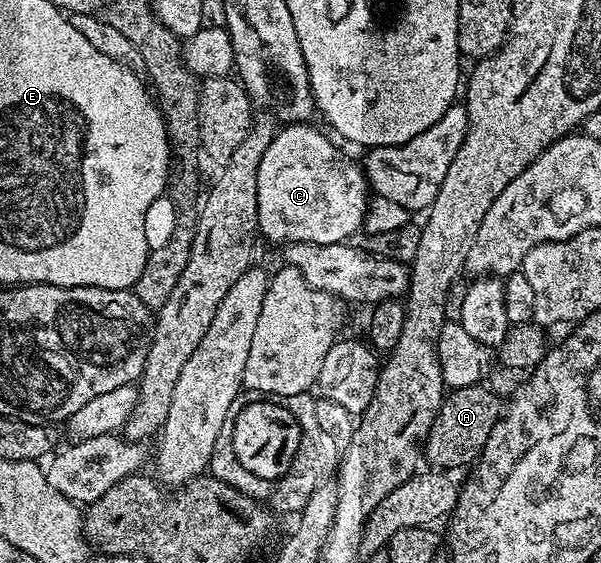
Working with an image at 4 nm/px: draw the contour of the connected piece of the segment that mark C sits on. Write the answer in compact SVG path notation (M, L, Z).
M304 122L283 126L275 134L272 145L268 145L264 158L260 160L260 173L256 173L258 229L263 240L271 239L272 242L278 243L277 245L346 243L349 235L361 232L366 222L366 204L372 198L372 191L367 184L365 170L359 164L357 167L333 143L335 140L325 130L317 131L310 126L314 125Z

